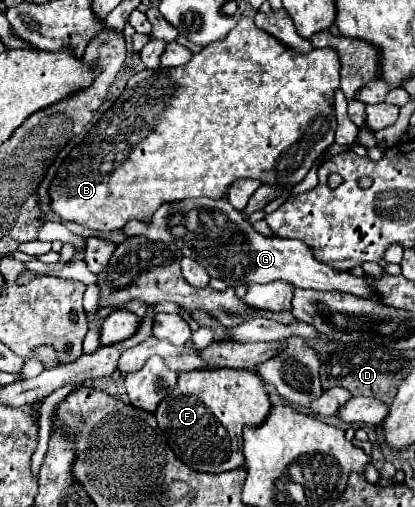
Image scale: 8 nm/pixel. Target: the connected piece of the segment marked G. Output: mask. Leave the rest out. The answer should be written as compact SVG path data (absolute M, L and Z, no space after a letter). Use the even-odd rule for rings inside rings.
M188 198L172 204L160 204L160 208L152 214L150 220L130 220L124 226L126 236L144 236L148 240L160 240L166 244L176 244L184 256L200 262L212 278L220 278L228 282L228 286L252 284L252 282L272 282L286 280L298 288L314 288L314 290L340 290L362 298L374 298L372 290L364 282L350 272L334 270L312 256L312 250L302 240L264 236L252 228L252 224L244 218L244 214L228 200L212 200L204 198Z

